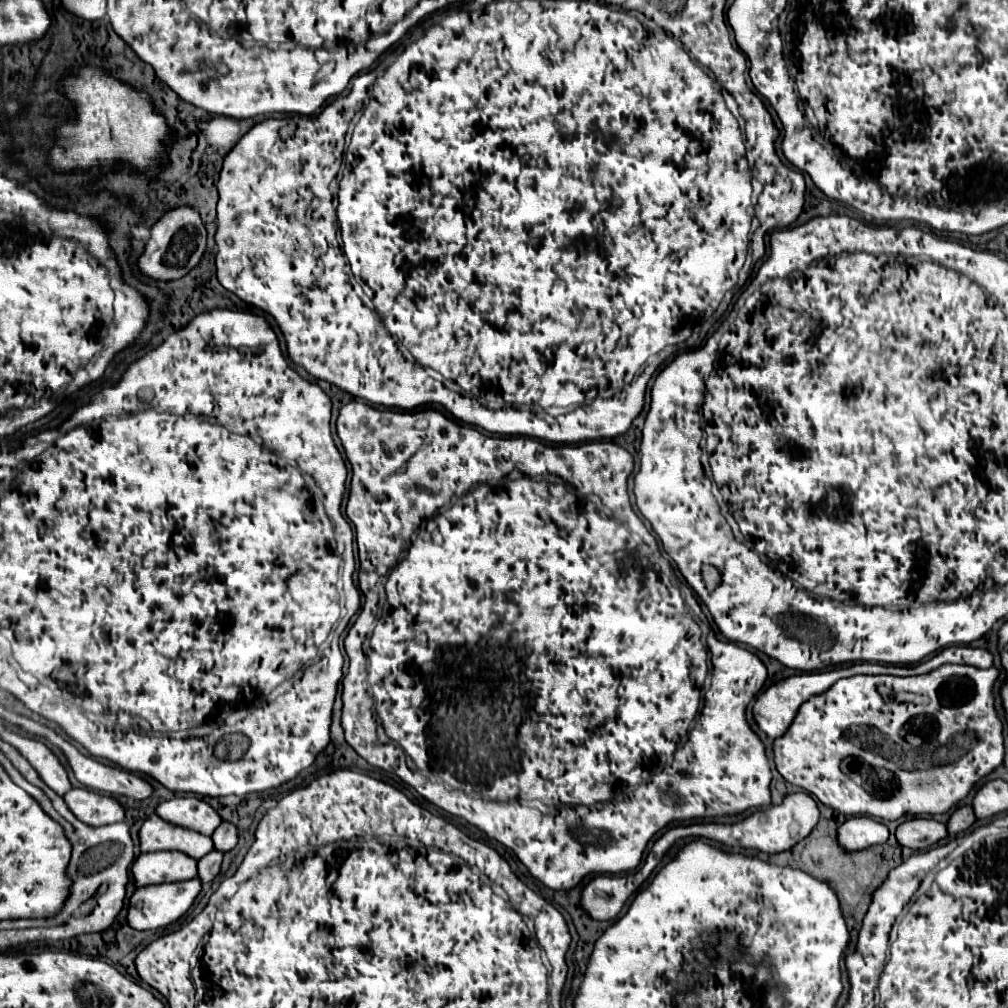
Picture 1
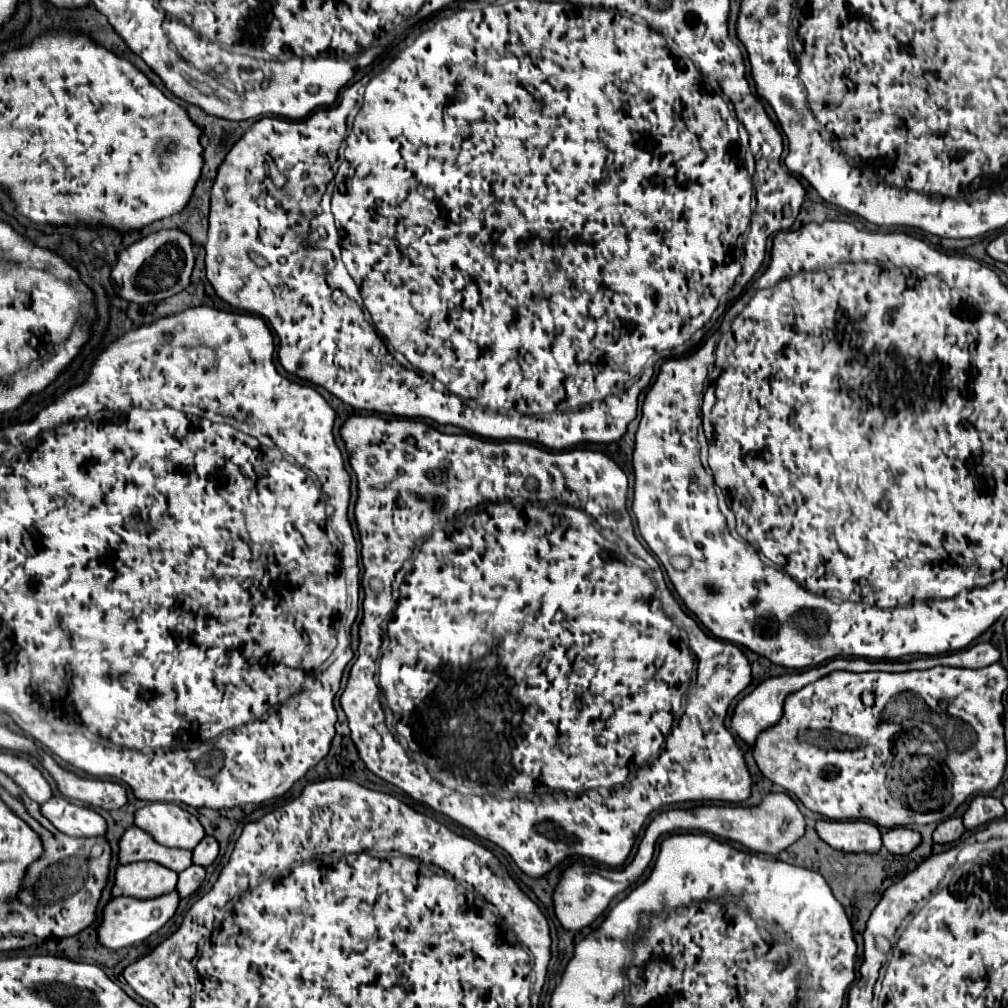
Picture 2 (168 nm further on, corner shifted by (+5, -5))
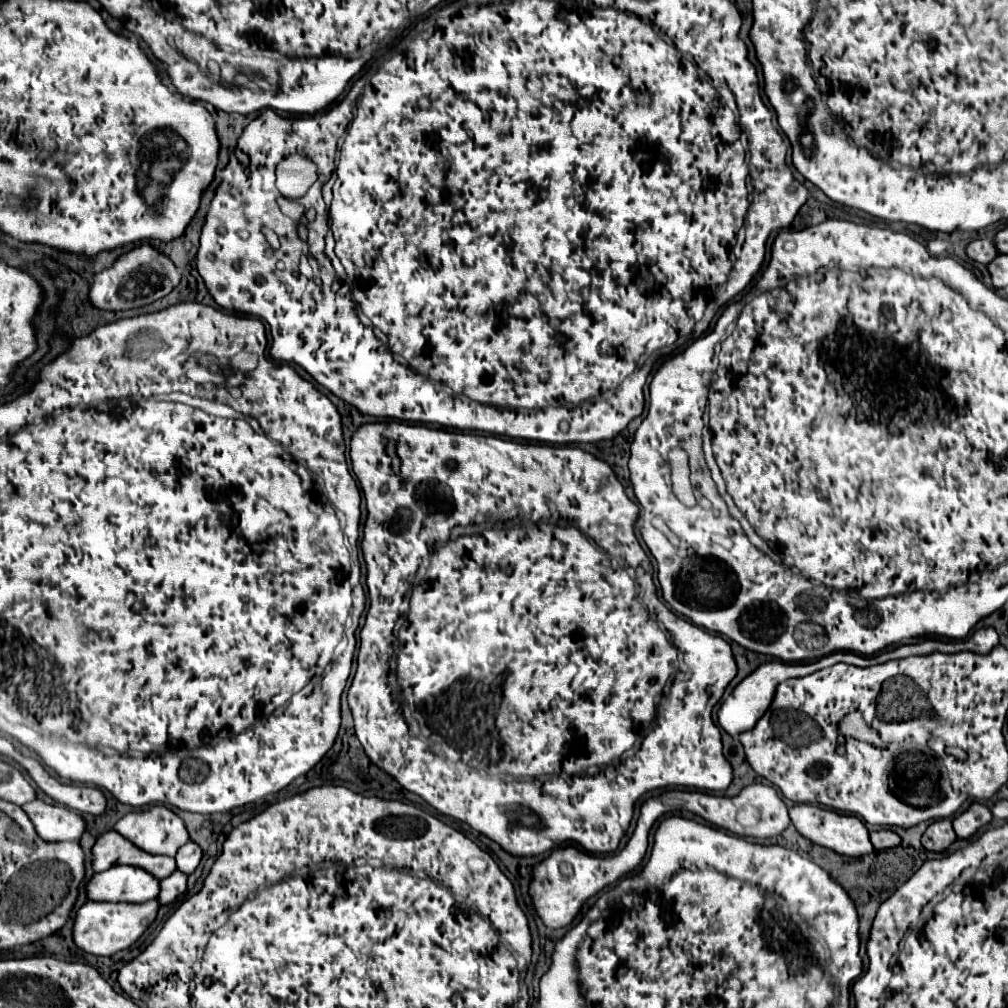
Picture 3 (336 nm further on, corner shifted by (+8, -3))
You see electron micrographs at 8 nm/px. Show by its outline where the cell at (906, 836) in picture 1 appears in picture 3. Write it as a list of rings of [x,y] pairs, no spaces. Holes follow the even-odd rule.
[[[882,829],[882,831],[874,831],[870,833],[870,841],[876,849],[892,849],[892,847],[898,847],[902,843],[900,835],[890,831],[890,829]]]

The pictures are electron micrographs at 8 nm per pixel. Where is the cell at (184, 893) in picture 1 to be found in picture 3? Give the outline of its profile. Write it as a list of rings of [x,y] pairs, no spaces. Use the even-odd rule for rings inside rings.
[[[150,899],[146,903],[84,903],[74,921],[74,943],[92,955],[114,955],[122,949],[128,949],[156,919],[160,909],[158,899]]]

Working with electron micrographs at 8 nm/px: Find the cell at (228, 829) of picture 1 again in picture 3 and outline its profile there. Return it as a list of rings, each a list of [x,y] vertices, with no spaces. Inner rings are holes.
[[[188,841],[186,845],[182,845],[182,849],[178,849],[178,855],[176,855],[176,863],[178,863],[178,869],[184,871],[184,873],[194,873],[194,869],[198,867],[202,859],[202,849],[198,843],[194,841]]]

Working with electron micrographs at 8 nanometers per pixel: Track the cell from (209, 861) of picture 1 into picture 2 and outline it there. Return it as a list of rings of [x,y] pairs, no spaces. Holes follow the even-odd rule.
[[[191,865],[189,869],[185,869],[183,873],[179,873],[179,879],[177,879],[177,893],[179,897],[187,897],[191,895],[199,883],[205,879],[205,869],[199,867],[199,865]]]

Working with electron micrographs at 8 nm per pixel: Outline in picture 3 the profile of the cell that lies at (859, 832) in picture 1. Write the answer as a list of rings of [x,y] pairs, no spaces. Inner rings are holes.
[[[794,805],[790,809],[790,819],[806,839],[810,839],[822,847],[828,847],[840,855],[862,857],[862,855],[868,855],[874,851],[874,845],[870,841],[870,833],[868,833],[864,821],[854,817],[854,815],[844,815],[844,813],[820,809],[814,805]]]

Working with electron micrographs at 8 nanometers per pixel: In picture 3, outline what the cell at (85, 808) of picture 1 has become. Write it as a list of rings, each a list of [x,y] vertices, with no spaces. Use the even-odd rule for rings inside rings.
[[[36,799],[22,805],[22,809],[28,813],[44,841],[78,841],[86,831],[84,817],[68,807]]]

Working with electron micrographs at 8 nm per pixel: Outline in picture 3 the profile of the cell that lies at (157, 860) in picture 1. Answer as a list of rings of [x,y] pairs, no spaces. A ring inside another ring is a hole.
[[[114,865],[108,871],[94,873],[86,885],[90,901],[144,903],[160,893],[160,881],[146,869],[132,865]]]

